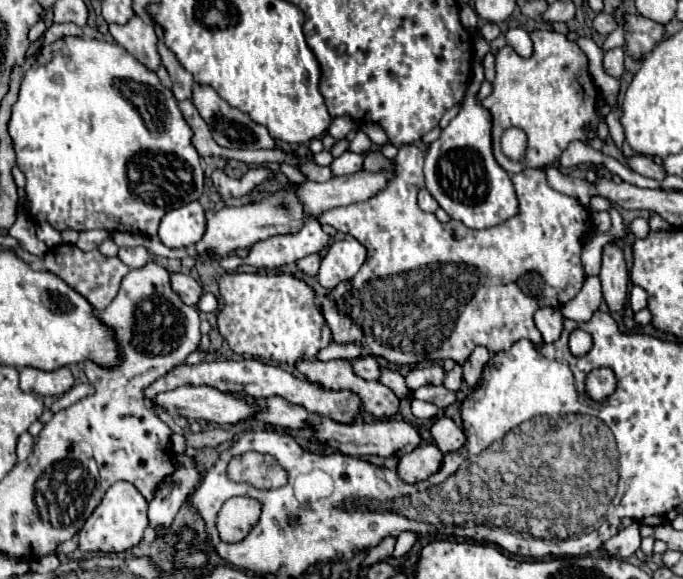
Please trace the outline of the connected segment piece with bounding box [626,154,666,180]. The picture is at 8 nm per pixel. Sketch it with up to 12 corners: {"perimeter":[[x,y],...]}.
{"perimeter":[[634,154],[626,164],[654,180],[664,180],[664,170],[652,158]]}

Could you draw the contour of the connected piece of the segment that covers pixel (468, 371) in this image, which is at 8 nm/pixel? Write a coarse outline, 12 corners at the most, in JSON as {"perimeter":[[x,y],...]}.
{"perimeter":[[478,346],[464,362],[464,380],[470,390],[480,382],[484,364],[490,358]]}

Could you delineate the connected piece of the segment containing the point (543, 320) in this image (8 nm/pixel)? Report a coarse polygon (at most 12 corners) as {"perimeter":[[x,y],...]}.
{"perimeter":[[540,308],[534,314],[544,342],[556,342],[562,332],[562,312]]}

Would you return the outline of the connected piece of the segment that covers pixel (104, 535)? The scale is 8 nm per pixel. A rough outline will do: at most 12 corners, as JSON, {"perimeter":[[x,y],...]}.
{"perimeter":[[116,482],[80,528],[78,548],[130,550],[148,528],[148,502]]}

